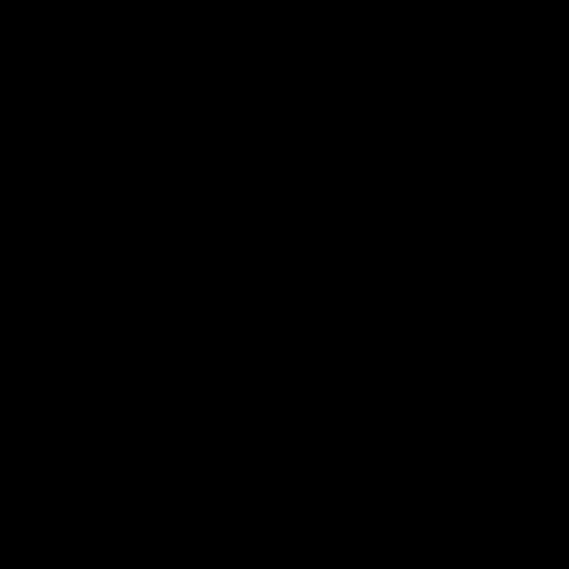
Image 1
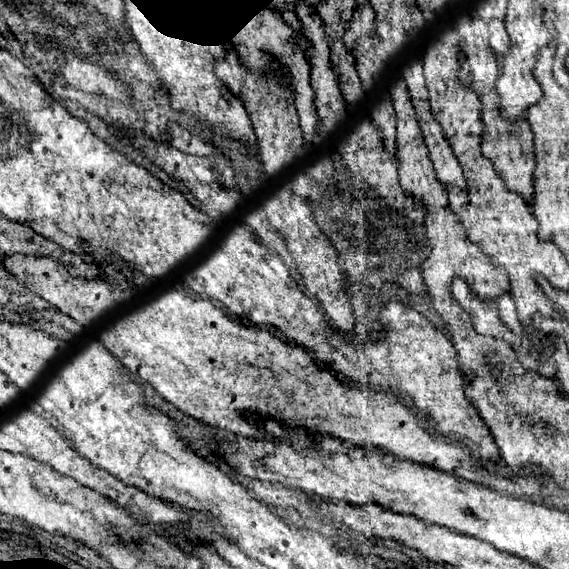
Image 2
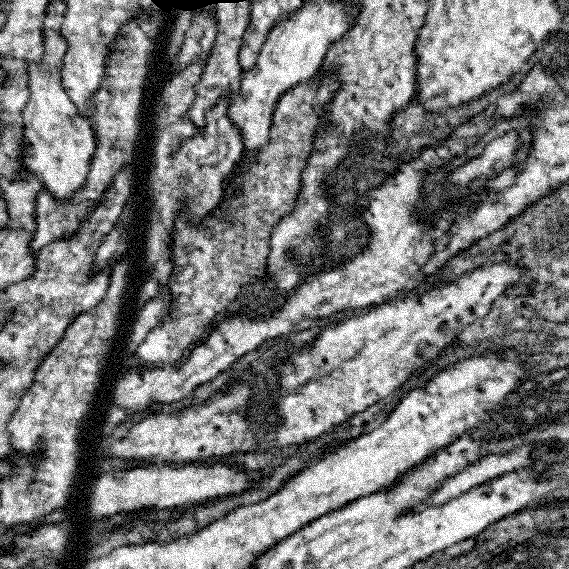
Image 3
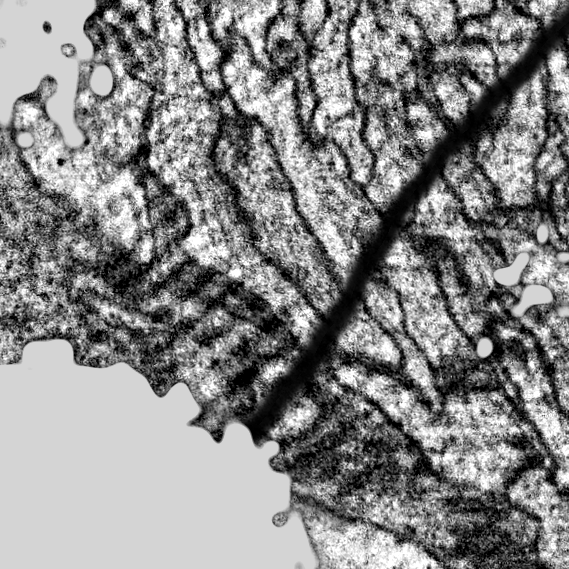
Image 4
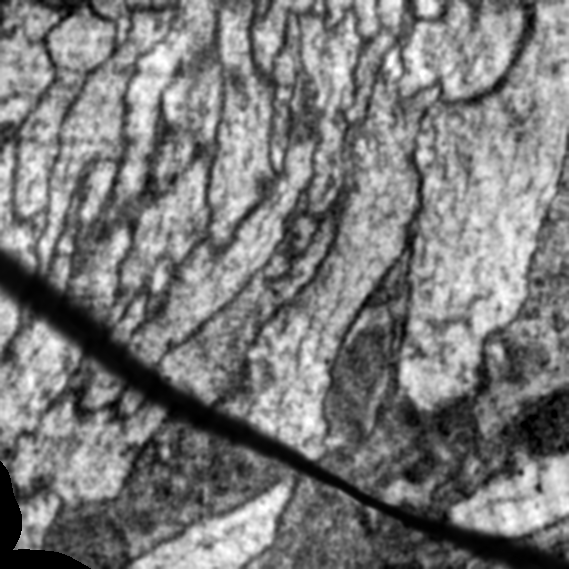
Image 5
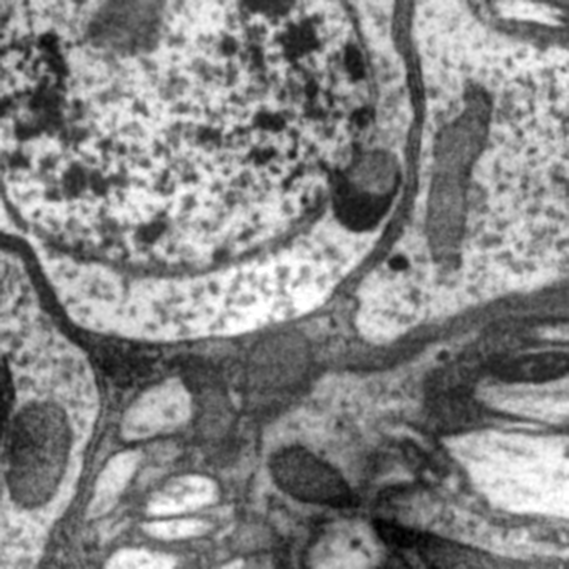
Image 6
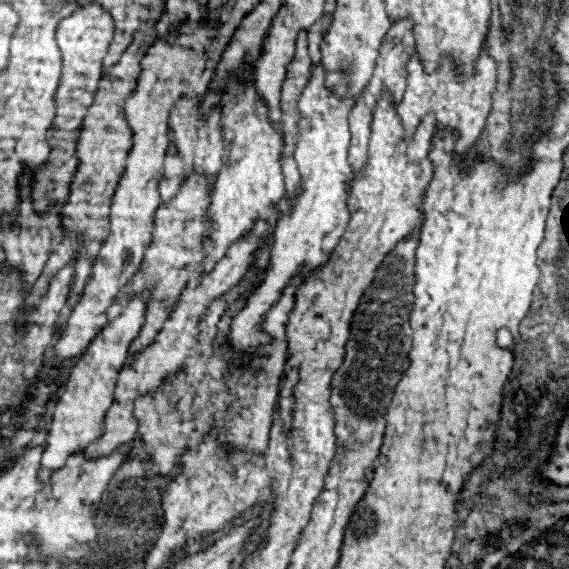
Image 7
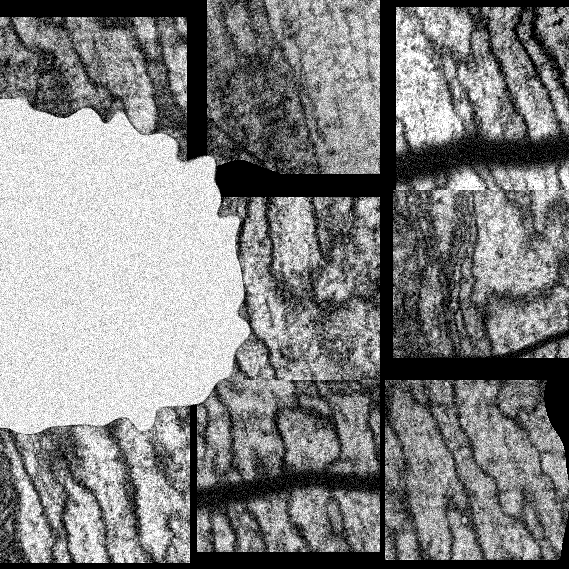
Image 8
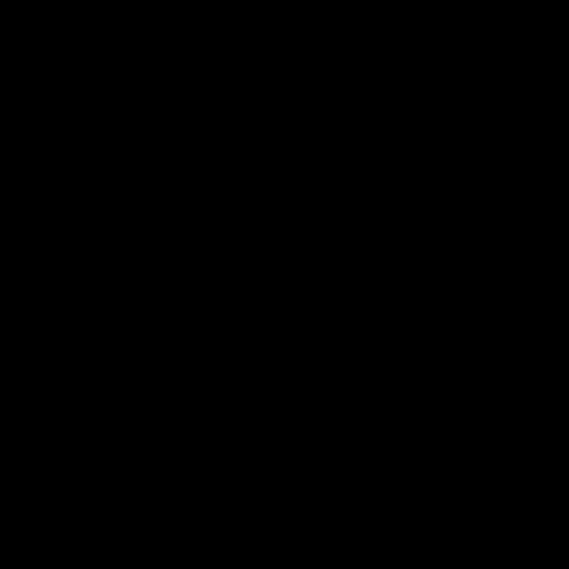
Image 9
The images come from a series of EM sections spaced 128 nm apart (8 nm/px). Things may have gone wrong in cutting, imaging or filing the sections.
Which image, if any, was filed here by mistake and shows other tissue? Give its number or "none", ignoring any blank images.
6

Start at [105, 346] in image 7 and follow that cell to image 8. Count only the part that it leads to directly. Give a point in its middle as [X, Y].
[112, 57]

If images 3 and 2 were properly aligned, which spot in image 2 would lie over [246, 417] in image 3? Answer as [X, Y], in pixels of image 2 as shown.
[290, 407]

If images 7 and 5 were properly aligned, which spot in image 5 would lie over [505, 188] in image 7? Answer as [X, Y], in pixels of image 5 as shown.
[498, 200]

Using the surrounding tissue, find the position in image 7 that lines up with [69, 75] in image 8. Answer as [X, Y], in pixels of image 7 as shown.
[116, 448]

